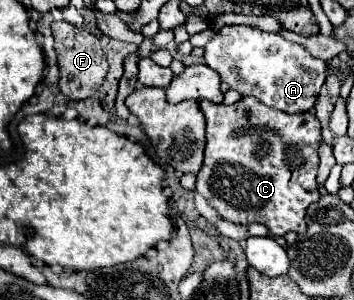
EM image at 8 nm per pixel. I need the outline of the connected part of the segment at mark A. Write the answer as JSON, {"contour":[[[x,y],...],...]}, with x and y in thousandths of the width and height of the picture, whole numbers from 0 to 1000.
{"contour":[[[636,83],[613,97],[579,150],[573,210],[607,230],[647,297],[681,317],[715,317],[737,343],[805,377],[873,370],[924,250],[924,210],[884,190],[856,150],[703,83]]]}

